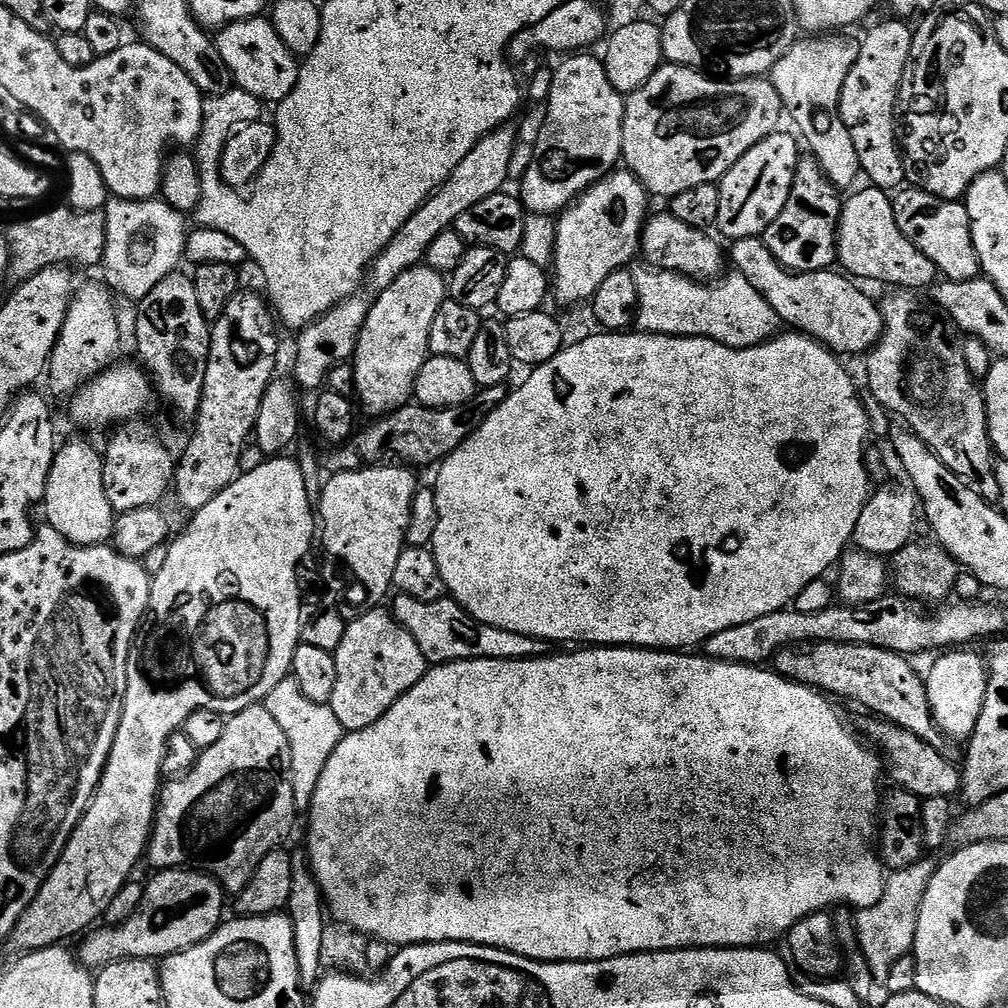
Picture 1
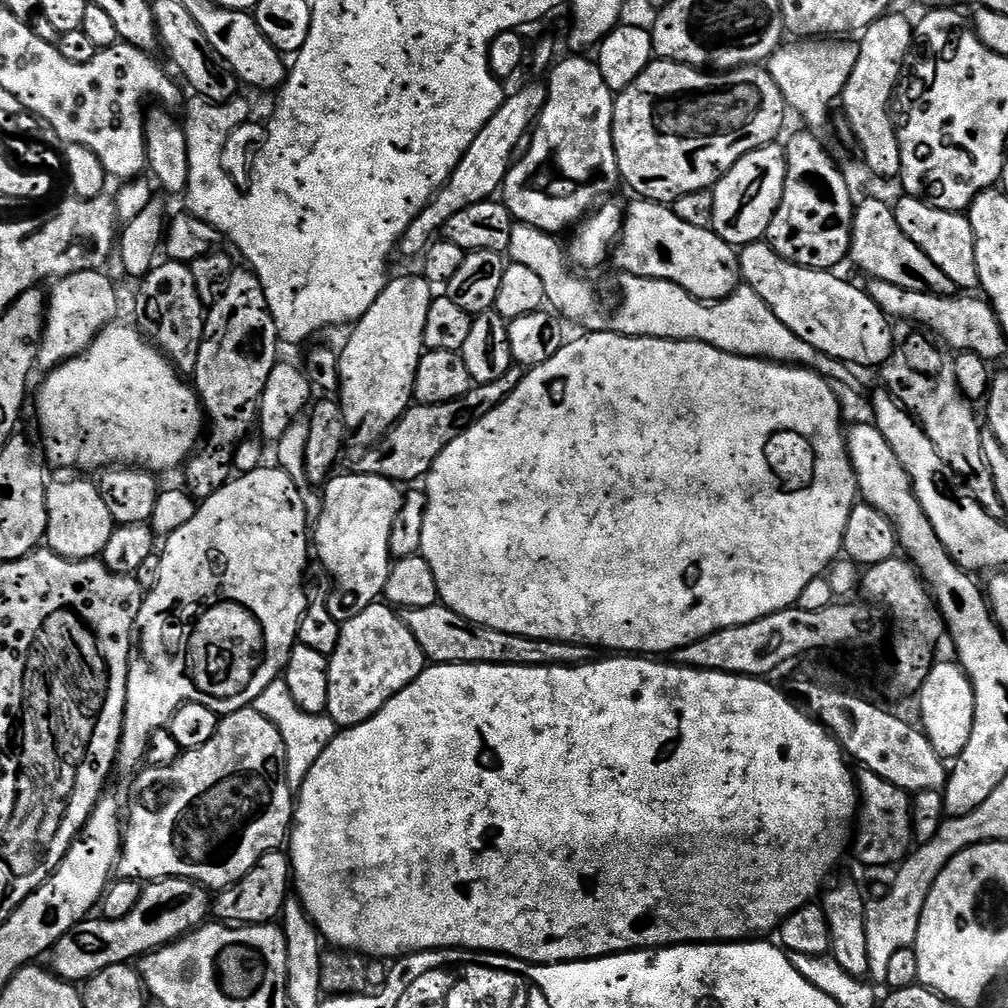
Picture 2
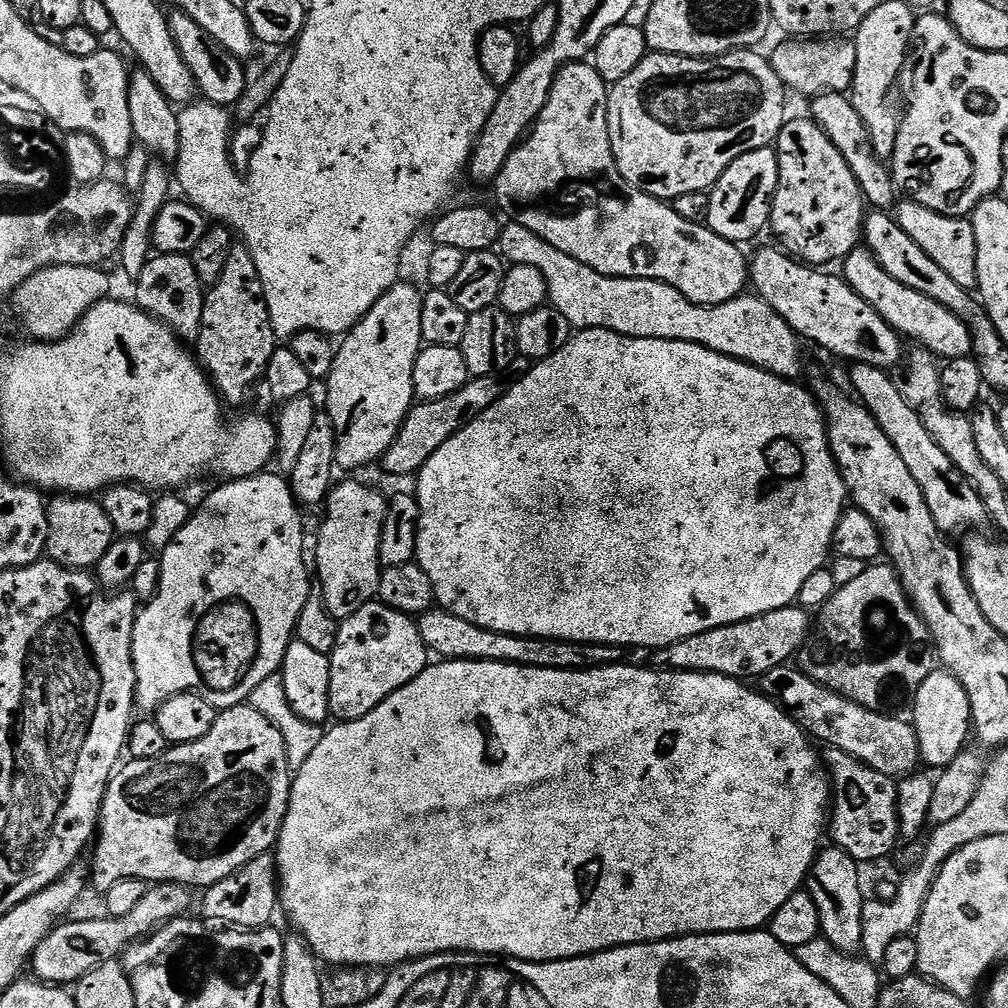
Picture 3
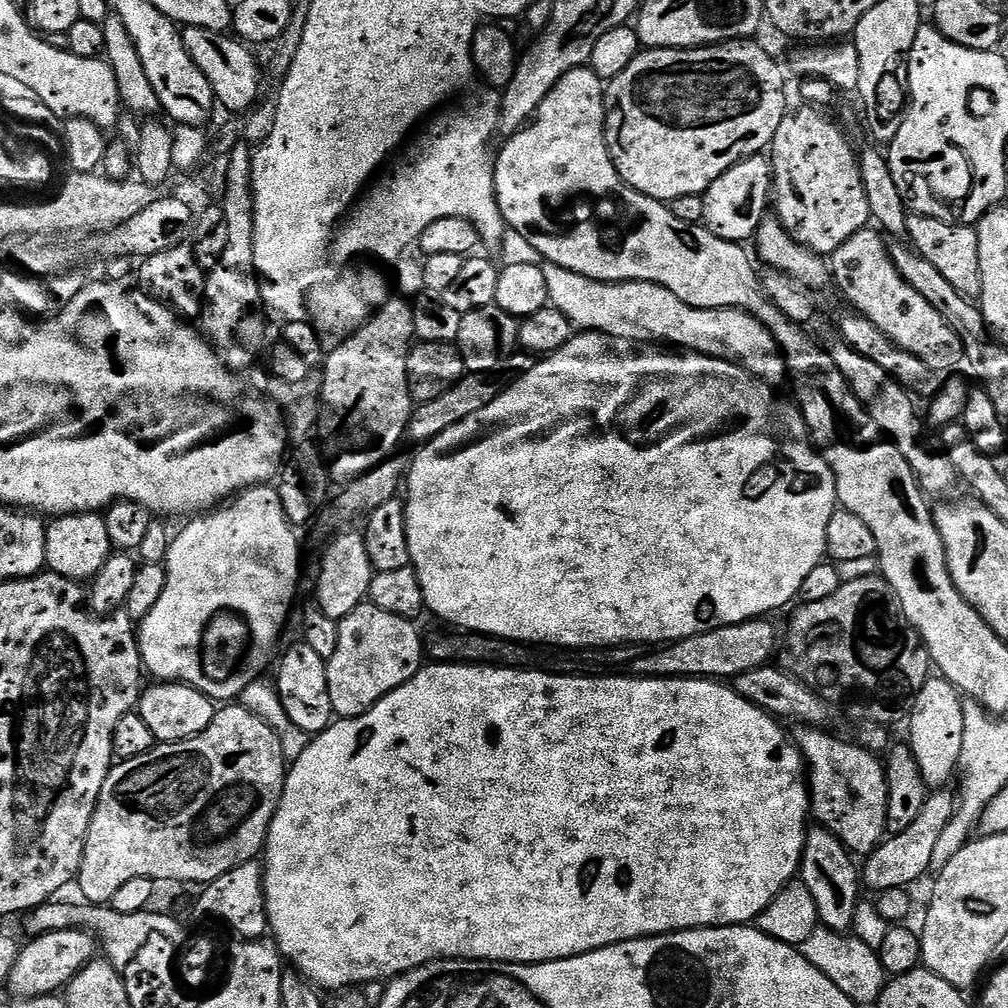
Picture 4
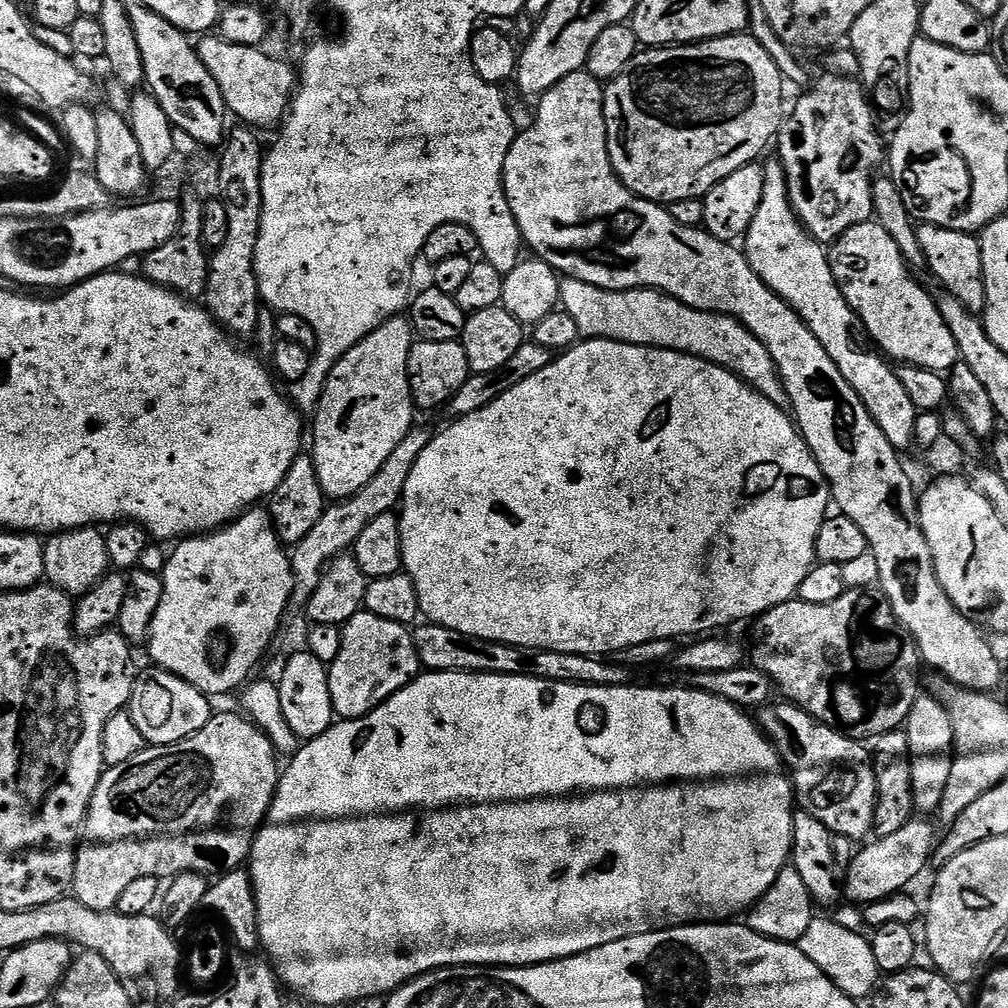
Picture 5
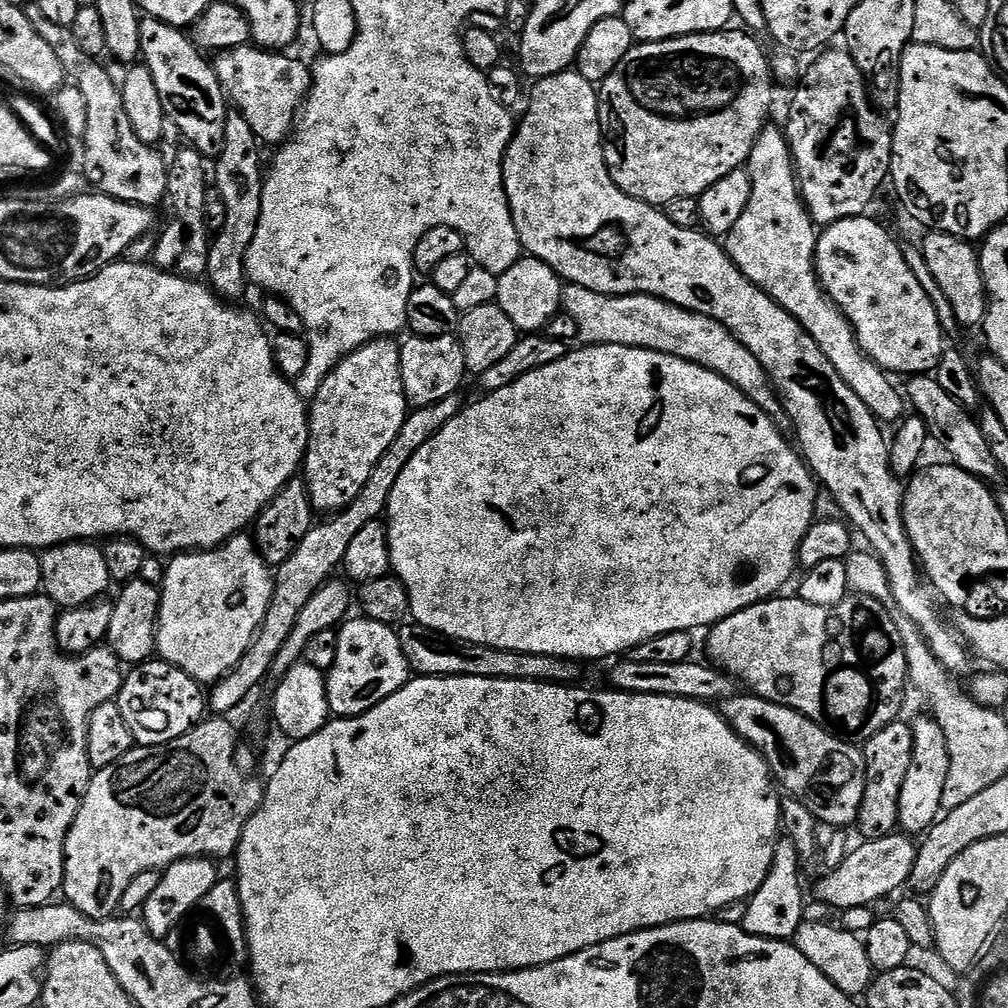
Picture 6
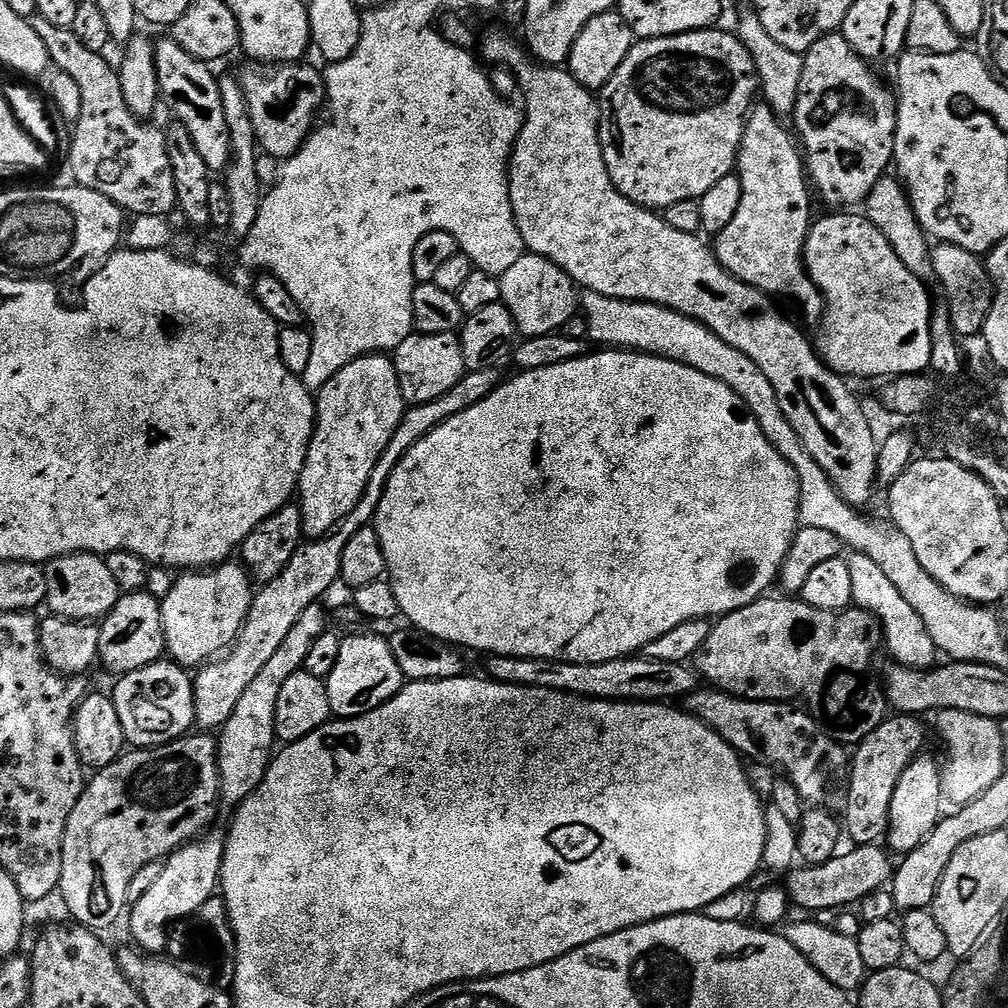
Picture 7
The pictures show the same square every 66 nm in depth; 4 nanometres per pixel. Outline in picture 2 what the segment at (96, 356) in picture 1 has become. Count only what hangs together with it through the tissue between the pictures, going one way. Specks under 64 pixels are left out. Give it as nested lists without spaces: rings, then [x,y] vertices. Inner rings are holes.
[[[102,270],[78,271],[59,277],[46,300],[43,338],[36,356],[37,365],[49,372],[65,361],[79,356],[92,344],[105,325],[117,319],[118,292],[115,281]]]

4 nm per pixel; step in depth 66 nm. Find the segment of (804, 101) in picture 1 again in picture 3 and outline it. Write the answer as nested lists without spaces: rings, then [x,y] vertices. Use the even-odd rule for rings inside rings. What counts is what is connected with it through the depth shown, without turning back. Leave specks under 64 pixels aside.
[[[784,38],[770,52],[772,68],[784,83],[785,89],[801,92],[805,98],[813,98],[824,92],[847,93],[852,87],[856,46],[848,38]]]

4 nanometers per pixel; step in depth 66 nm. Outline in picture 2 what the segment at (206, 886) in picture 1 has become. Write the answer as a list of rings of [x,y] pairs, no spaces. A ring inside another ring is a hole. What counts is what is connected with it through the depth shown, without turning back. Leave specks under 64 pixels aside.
[[[153,880],[145,887],[142,898],[138,898],[138,906],[134,906],[126,918],[89,918],[62,934],[50,953],[51,971],[61,980],[87,982],[110,966],[136,962],[139,956],[147,957],[195,932],[209,919],[212,902],[209,889],[192,880]]]

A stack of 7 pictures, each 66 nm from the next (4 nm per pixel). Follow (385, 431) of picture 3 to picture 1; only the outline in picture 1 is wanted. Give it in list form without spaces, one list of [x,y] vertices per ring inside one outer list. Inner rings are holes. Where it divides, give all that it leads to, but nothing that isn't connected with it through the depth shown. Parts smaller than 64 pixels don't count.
[[[417,266],[406,270],[391,284],[387,290],[379,293],[372,301],[372,309],[362,326],[360,336],[356,340],[356,350],[352,353],[352,383],[354,396],[359,407],[372,415],[372,418],[387,416],[398,408],[404,407],[413,399],[416,391],[418,370],[428,361],[430,355],[430,326],[434,326],[434,314],[438,314],[438,306],[446,299],[446,280],[441,273],[427,266]]]

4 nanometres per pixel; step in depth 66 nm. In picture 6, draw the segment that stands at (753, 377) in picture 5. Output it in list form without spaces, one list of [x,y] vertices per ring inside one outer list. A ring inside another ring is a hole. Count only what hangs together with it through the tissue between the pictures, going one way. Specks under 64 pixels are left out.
[[[577,284],[565,287],[562,308],[566,315],[578,322],[581,345],[645,348],[694,362],[738,386],[738,390],[742,390],[742,394],[746,394],[746,398],[750,398],[750,402],[761,408],[775,424],[784,426],[789,423],[780,395],[766,370],[762,370],[762,362],[758,362],[758,358],[754,358],[754,354],[750,354],[750,350],[746,350],[746,346],[742,346],[742,342],[738,342],[738,338],[714,318],[679,308],[656,296],[607,296]]]

